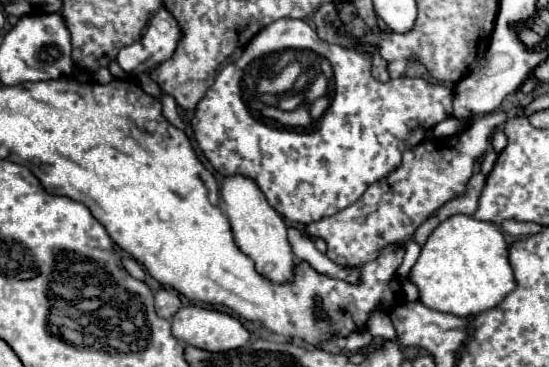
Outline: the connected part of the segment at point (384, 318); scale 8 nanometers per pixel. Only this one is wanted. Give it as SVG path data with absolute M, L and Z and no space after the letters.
M371 311L367 321L367 331L377 339L395 339L395 329L385 311Z

